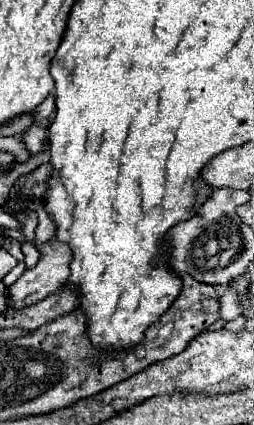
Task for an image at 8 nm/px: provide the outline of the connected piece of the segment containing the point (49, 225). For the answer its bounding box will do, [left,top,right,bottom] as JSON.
[35,204,55,246]

